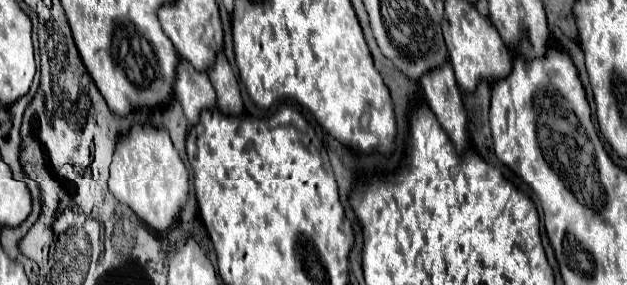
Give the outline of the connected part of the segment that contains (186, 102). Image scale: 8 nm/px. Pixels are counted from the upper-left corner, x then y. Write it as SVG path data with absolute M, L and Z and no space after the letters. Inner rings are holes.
M181 61L175 79L175 99L181 103L189 125L197 125L199 113L215 107L215 89L207 71L195 71L189 61Z

